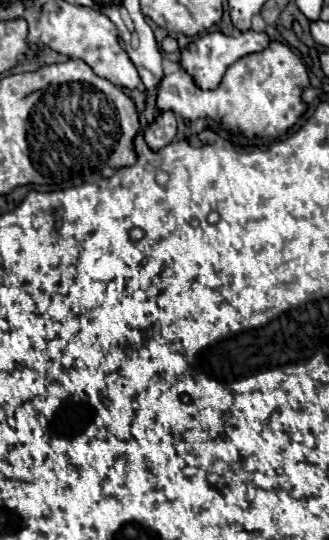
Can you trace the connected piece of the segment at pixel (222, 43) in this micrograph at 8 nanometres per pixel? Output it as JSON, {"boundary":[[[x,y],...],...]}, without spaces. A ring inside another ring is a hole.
{"boundary":[[[248,30],[248,32],[242,32],[240,36],[224,36],[222,32],[212,32],[212,34],[206,34],[194,42],[188,44],[188,48],[182,50],[182,56],[180,56],[180,66],[192,76],[194,84],[202,90],[212,90],[212,88],[218,88],[226,70],[238,62],[240,58],[248,56],[248,54],[254,54],[254,52],[262,52],[266,50],[266,46],[270,44],[270,38],[264,34],[264,32],[254,32],[254,30]]]}

